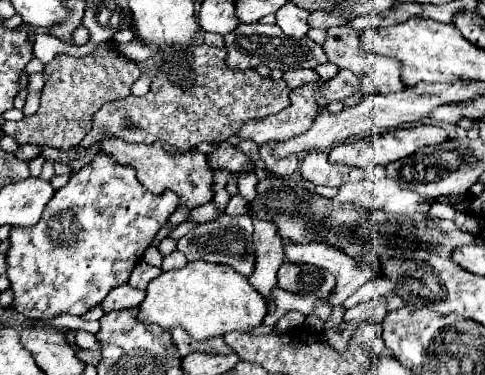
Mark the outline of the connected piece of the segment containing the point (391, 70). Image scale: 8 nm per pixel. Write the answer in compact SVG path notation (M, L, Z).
M333 26L333 28L327 28L323 50L329 56L329 62L333 62L339 68L349 68L353 74L357 74L357 78L361 80L363 94L375 94L375 92L389 94L389 92L399 92L403 88L397 60L385 58L385 56L377 56L373 52L365 52L361 48L359 34L353 28L349 28L349 26Z

